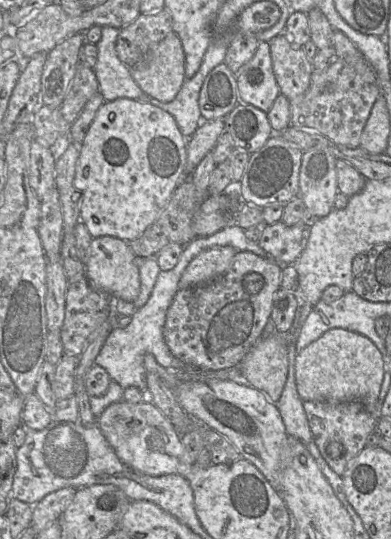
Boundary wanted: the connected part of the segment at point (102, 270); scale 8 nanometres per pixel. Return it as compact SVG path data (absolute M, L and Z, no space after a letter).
M116 237L93 238L91 256L86 265L86 277L101 290L118 300L134 302L140 292L138 258L128 242Z

